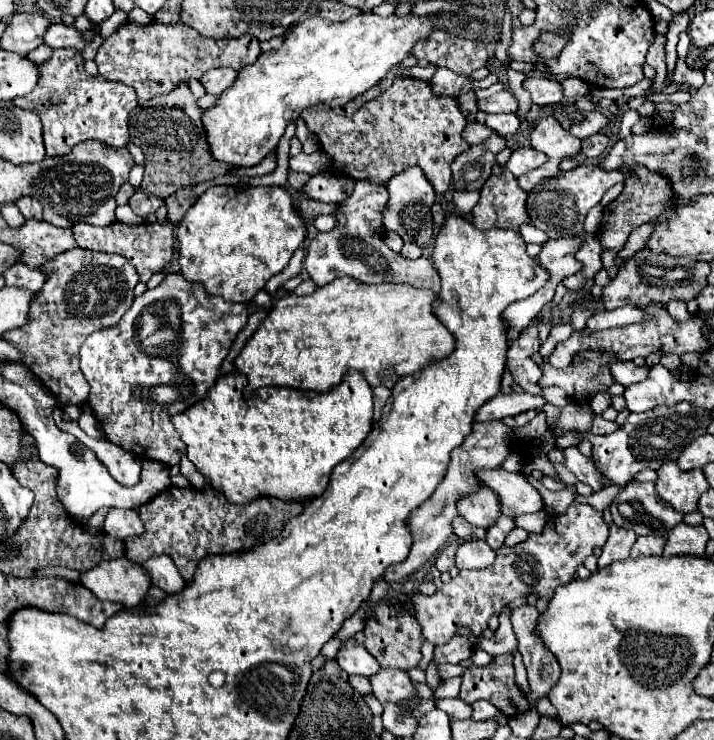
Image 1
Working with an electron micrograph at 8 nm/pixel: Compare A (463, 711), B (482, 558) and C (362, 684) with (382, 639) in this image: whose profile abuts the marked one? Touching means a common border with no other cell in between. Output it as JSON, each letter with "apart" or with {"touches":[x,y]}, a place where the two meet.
{"A":"apart","B":"apart","C":"apart"}

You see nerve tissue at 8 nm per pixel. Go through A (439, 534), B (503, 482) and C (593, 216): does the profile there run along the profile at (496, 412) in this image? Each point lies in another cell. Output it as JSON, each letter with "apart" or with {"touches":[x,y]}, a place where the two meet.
{"A":{"touches":[488,420]},"B":"apart","C":"apart"}

